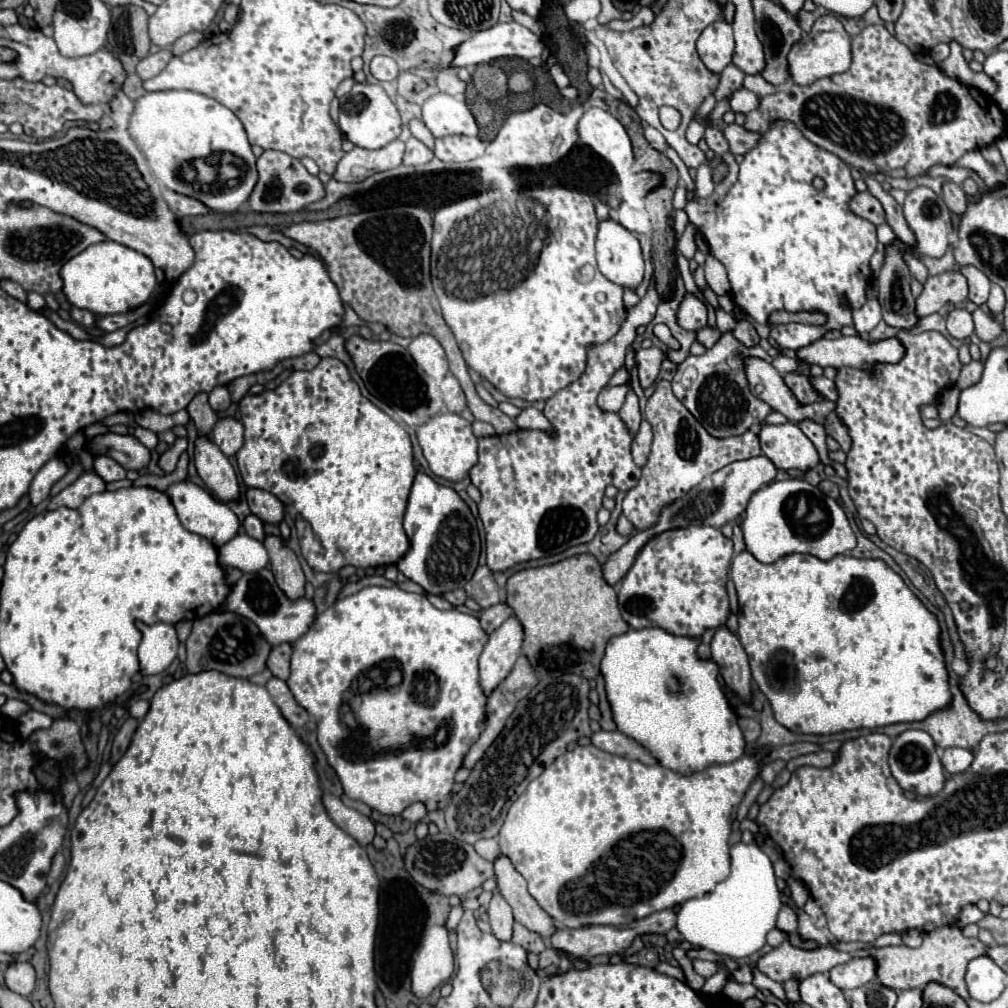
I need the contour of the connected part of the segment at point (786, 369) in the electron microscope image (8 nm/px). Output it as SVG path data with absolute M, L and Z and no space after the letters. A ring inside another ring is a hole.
M781 354L775 356L771 364L773 364L773 368L779 370L781 374L789 374L791 370L797 370L797 364L793 362L793 358L789 358L789 356L781 356Z

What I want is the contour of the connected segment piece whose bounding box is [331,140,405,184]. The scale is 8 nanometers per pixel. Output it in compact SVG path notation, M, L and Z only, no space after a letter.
M393 140L391 144L387 144L385 148L379 148L379 150L353 148L339 160L331 178L337 182L347 182L347 184L363 182L371 174L401 166L403 152L405 152L405 144L401 140Z

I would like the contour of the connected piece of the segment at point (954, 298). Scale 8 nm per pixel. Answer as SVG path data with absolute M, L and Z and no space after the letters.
M961 270L943 272L939 276L929 276L921 298L917 298L917 316L925 316L925 306L945 306L945 304L963 304L967 300L967 278Z

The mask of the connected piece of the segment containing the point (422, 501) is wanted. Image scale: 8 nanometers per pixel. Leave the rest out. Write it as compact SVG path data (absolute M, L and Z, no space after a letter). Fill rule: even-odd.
M417 474L407 512L405 512L405 532L411 540L411 550L397 562L397 568L415 584L419 584L427 594L443 596L445 592L453 592L459 588L465 588L465 584L471 580L477 560L479 560L479 532L473 514L469 512L467 504L459 498L459 494L453 488L443 488L437 482L433 482L427 474Z

